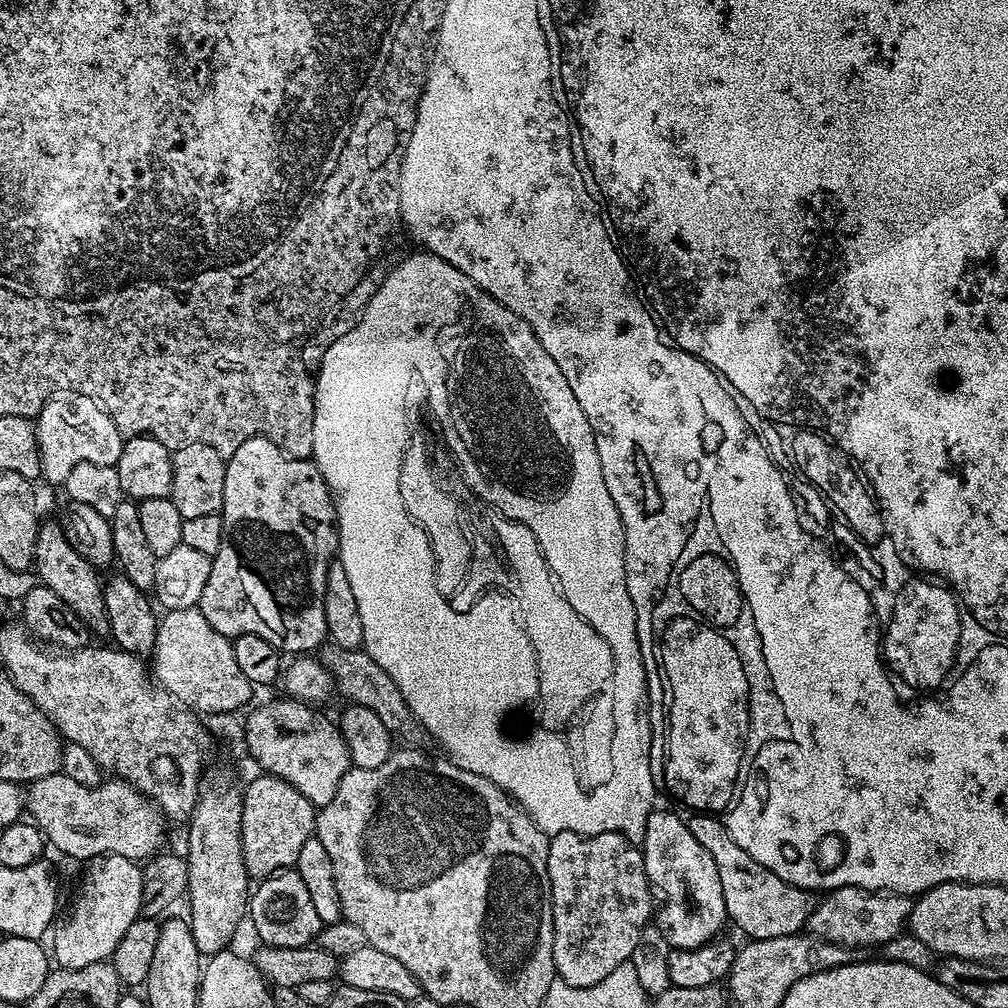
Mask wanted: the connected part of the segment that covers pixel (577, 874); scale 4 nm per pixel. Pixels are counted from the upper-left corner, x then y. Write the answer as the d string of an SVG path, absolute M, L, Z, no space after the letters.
M557 832L548 842L548 881L550 882L552 917L554 918L554 966L559 979L565 980L575 988L589 988L598 982L602 982L602 978L606 978L606 974L618 970L618 966L631 961L634 946L638 946L638 938L642 938L644 929L649 927L654 916L654 904L652 908L654 892L648 882L644 854L633 841L627 840L620 832L607 832L597 836L579 836L576 832Z

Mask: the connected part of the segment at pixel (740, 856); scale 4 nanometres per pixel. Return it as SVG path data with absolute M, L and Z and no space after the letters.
M692 814L686 823L690 834L698 838L702 850L714 858L718 866L718 878L722 878L722 898L726 902L728 920L736 923L748 940L765 940L797 935L807 925L814 907L813 893L799 888L774 874L766 866L754 862L726 830L723 819L712 814Z

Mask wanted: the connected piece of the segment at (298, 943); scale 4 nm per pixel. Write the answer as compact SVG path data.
M285 870L275 872L272 876L263 877L255 885L254 891L250 896L250 924L256 927L256 932L260 935L261 945L282 946L283 948L307 948L320 935L322 927L318 914L314 911L314 901L310 898L310 890L306 890L306 882L295 870Z

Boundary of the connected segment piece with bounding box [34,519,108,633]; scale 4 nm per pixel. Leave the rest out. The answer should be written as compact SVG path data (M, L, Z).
M45 519L38 530L36 539L36 558L34 561L35 569L38 568L39 580L46 588L52 590L54 594L67 602L72 610L79 617L82 617L85 624L93 632L105 633L108 629L108 615L105 612L105 598L103 581L99 580L99 569L70 542L67 532L64 530L63 523Z

